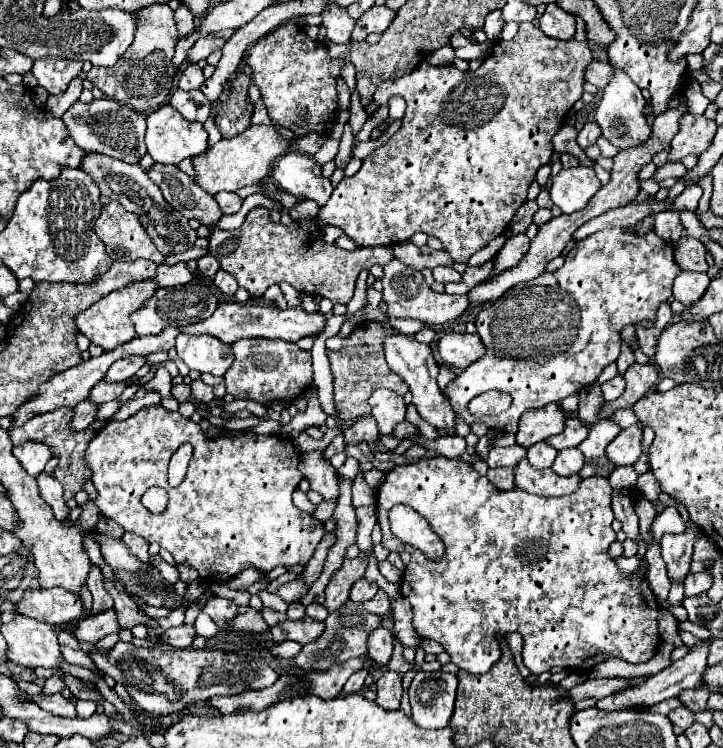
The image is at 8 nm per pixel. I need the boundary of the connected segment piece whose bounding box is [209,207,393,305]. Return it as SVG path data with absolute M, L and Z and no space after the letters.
M263 207L249 211L245 223L235 231L211 231L209 251L221 263L221 269L231 273L239 287L245 287L251 297L263 297L271 285L285 281L301 293L313 297L319 295L343 305L353 297L355 281L363 269L369 271L373 265L383 267L393 259L391 247L361 247L345 251L337 245L325 243L317 219L301 219L291 225L273 223L269 221L269 211Z

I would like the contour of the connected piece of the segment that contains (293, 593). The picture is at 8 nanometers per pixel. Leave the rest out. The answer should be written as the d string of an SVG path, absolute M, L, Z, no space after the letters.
M295 579L295 581L281 585L277 595L281 599L285 599L287 603L293 603L293 601L299 601L303 595L307 595L307 591L309 591L309 585L305 585L305 581L301 581L301 579Z

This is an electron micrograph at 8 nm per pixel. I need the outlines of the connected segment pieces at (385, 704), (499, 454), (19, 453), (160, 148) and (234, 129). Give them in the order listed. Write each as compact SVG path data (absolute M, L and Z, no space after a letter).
M385 671L377 679L377 705L383 709L399 709L401 701L401 675L395 671Z
M519 445L513 447L493 447L489 449L489 455L485 459L485 463L495 469L495 467L513 467L513 463L517 463L519 459L523 459L527 455L527 451Z
M29 441L29 443L23 443L23 445L13 447L13 455L19 459L21 467L29 475L37 477L45 469L47 461L51 459L51 447L47 447L43 443L31 443Z
M165 105L147 115L147 151L157 163L179 165L185 157L195 157L207 151L207 131L199 121L185 121L171 105Z
M239 73L239 77L233 83L233 93L223 93L219 103L215 105L219 109L217 115L217 127L225 139L239 135L251 125L253 115L253 103L247 95L249 77L245 73Z

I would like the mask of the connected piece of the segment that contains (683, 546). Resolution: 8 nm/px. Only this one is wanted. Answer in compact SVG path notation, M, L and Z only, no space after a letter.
M693 523L689 531L683 533L665 533L661 537L661 555L669 571L669 579L685 579L689 573L691 565L691 555L693 555L693 543L701 537L699 527Z

